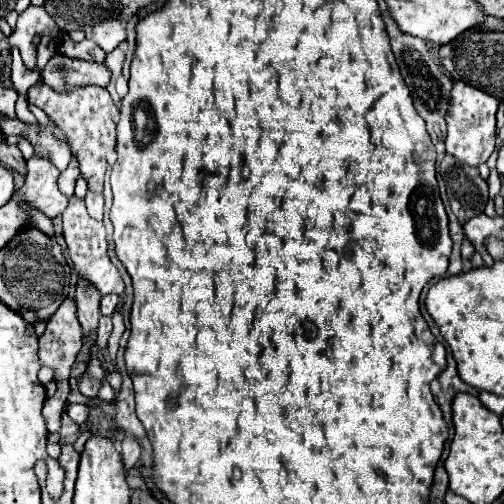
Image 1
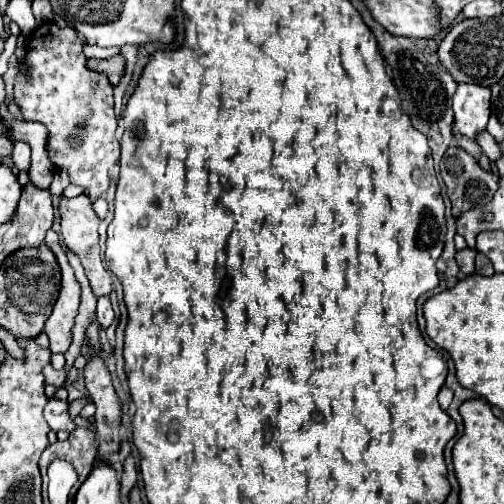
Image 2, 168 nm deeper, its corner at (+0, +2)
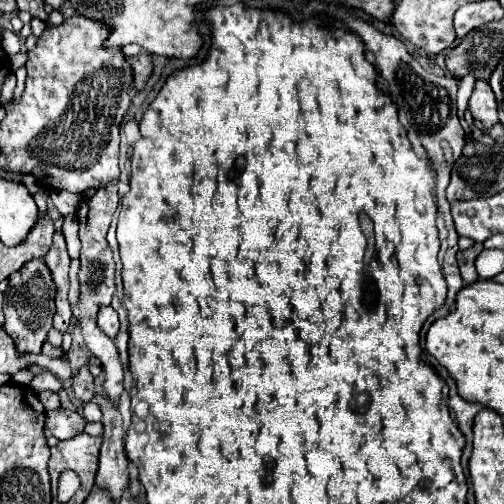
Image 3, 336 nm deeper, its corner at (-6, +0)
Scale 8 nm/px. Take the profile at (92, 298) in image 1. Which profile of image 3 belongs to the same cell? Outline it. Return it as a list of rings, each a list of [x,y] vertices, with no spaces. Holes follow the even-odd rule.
[[[96,394],[94,402],[102,408],[104,442],[100,450],[100,468],[96,486],[106,490],[114,500],[120,500],[128,486],[128,458],[124,450],[124,420],[118,406],[104,394]]]

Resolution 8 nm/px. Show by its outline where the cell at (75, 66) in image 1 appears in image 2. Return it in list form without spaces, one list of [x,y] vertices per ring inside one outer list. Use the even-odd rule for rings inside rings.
[[[114,56],[114,58],[106,58],[106,60],[88,60],[88,68],[96,70],[96,72],[104,72],[112,86],[120,84],[124,72],[126,72],[126,60],[124,56]]]

